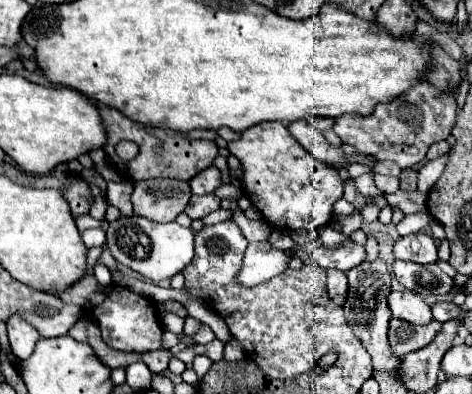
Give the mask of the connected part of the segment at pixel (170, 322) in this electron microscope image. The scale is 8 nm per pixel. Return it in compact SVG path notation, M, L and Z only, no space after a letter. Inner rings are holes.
M166 313L162 317L162 325L164 325L164 329L168 329L168 331L172 331L172 333L178 335L178 333L183 333L184 319L182 317L176 317L172 313Z

